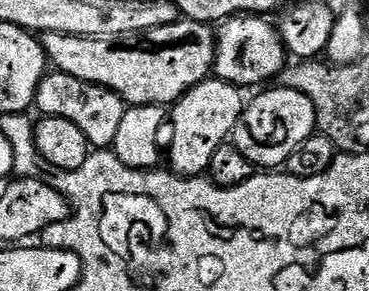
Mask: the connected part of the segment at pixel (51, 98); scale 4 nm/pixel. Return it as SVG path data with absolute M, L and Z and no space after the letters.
M60 70L47 73L38 86L37 110L42 110L41 114L46 117L64 117L64 121L72 121L72 125L77 125L84 132L84 137L88 137L90 146L94 149L113 148L116 132L120 130L127 106L115 91L95 83L80 81Z

